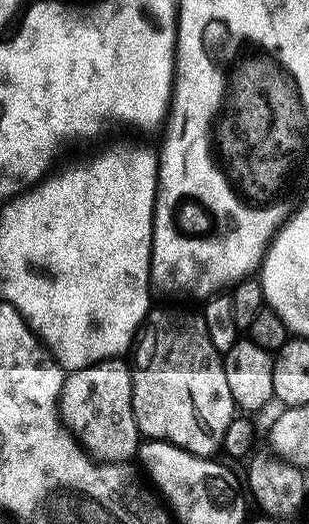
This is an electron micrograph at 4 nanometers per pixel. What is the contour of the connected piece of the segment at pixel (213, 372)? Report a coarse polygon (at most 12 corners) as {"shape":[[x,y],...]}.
{"shape":[[150,309],[132,354],[146,439],[200,458],[235,407],[204,313]]}

